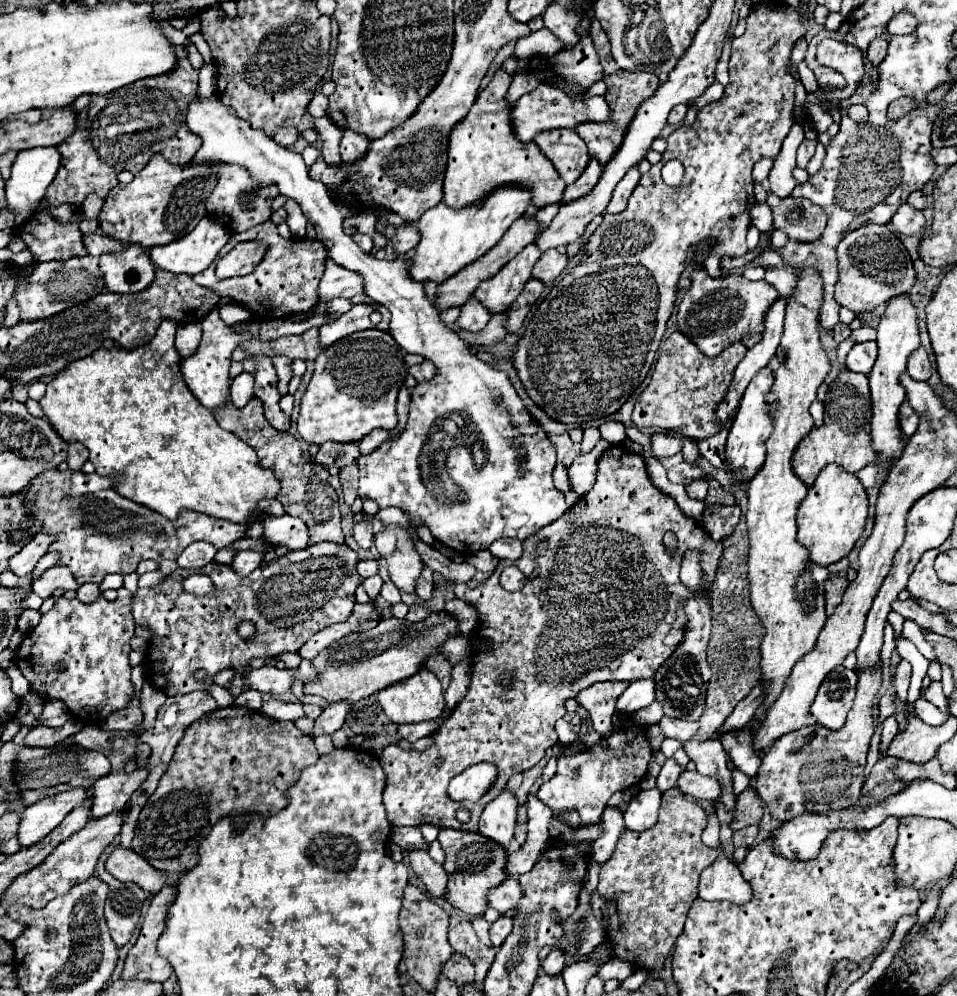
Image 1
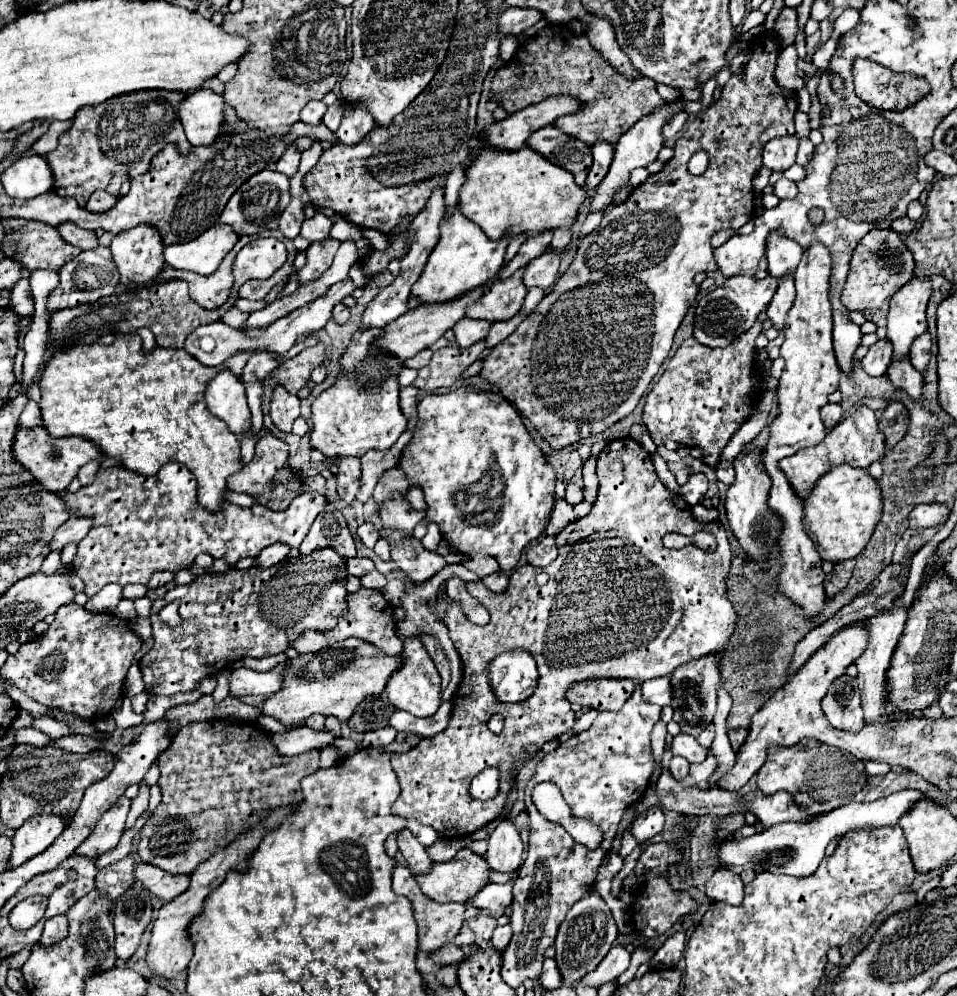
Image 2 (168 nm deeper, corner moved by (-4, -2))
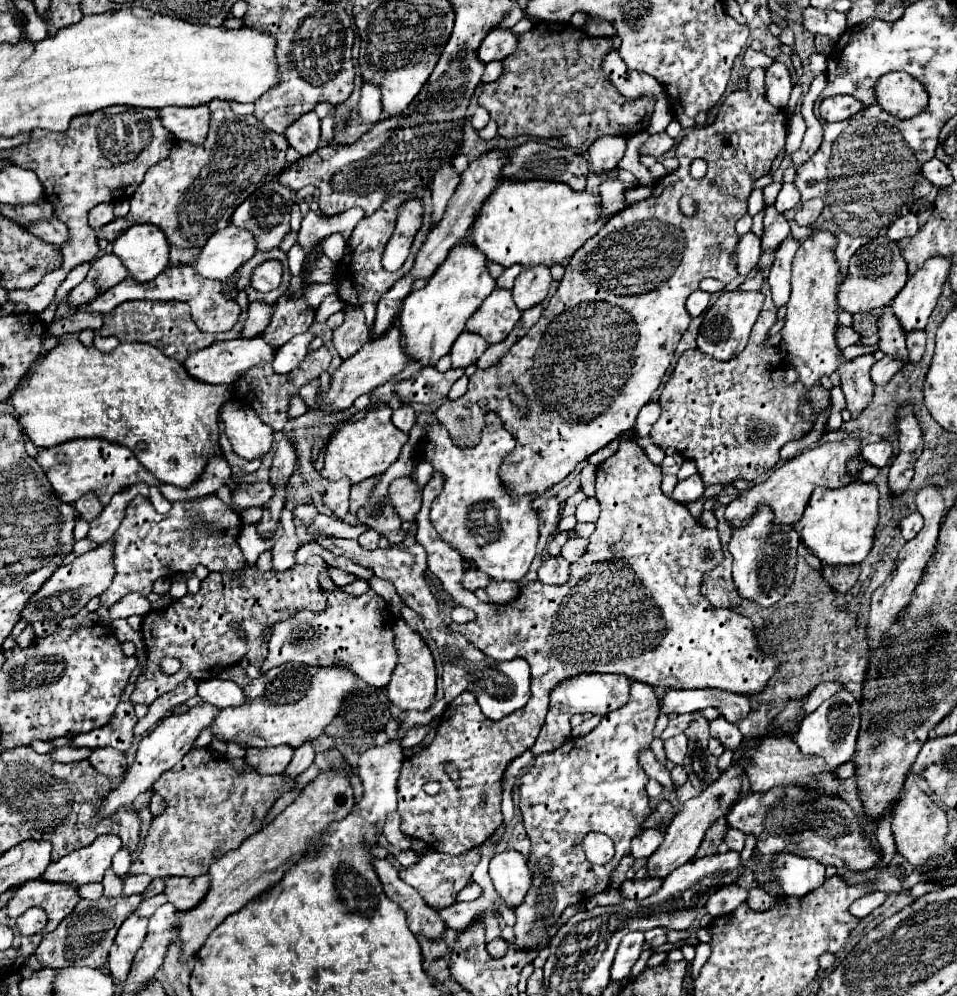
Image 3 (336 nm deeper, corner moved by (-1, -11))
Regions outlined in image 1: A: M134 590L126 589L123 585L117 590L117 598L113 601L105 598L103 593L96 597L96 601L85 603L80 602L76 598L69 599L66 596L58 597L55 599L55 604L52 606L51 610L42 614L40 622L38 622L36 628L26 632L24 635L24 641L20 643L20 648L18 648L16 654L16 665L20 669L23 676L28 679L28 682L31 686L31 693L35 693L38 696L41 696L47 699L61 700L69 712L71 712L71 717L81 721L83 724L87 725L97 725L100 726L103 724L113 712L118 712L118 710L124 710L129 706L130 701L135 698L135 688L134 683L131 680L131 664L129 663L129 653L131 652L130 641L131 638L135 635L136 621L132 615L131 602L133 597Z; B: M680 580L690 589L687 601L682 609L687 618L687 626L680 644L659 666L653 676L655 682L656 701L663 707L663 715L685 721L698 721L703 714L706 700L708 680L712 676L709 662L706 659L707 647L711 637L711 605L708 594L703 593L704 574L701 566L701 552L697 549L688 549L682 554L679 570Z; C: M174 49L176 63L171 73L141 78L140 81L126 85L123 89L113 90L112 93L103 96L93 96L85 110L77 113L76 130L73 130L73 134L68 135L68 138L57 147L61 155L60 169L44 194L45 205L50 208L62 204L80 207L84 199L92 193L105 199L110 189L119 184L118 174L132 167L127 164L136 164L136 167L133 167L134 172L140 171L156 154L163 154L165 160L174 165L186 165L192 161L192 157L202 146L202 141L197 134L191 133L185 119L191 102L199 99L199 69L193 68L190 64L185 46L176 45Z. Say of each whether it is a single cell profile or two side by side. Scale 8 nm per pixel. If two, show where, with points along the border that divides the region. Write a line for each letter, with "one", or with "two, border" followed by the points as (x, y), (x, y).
A: one
B: one
C: one

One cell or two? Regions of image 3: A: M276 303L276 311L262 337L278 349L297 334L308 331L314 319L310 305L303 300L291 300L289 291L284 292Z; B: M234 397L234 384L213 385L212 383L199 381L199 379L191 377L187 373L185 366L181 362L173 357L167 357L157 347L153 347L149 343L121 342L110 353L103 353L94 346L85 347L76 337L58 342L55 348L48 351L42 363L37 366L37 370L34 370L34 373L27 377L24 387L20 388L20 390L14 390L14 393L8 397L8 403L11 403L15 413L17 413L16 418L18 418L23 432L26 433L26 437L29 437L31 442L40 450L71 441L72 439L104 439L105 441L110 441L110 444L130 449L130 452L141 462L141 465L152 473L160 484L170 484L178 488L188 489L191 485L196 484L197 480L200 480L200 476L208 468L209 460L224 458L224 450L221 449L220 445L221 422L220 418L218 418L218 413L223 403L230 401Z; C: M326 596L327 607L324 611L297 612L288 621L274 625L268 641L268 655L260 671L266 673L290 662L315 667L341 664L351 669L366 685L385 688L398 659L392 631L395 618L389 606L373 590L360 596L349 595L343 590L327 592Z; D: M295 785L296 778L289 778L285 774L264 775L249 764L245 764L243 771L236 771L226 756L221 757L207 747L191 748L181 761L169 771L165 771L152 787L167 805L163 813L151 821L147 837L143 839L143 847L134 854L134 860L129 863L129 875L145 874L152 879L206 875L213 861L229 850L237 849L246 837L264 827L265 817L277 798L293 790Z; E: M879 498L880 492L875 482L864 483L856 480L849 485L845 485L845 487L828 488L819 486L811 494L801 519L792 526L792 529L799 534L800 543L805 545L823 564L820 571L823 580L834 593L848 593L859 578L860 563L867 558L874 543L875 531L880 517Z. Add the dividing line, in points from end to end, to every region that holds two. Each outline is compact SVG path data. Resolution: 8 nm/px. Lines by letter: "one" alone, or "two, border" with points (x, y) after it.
A: one
B: one
C: one
D: one
E: two, border (859, 564), (827, 564), (823, 566)

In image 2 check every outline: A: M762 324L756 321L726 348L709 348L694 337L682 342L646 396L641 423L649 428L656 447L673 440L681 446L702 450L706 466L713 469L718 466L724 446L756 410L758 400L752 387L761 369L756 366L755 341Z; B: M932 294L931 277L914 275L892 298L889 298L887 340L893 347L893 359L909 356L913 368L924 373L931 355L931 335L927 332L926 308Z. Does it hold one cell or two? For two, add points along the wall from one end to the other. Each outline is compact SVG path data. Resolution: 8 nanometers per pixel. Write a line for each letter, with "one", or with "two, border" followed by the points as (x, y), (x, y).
A: one
B: two, border (926, 332), (924, 331), (911, 343), (909, 355)

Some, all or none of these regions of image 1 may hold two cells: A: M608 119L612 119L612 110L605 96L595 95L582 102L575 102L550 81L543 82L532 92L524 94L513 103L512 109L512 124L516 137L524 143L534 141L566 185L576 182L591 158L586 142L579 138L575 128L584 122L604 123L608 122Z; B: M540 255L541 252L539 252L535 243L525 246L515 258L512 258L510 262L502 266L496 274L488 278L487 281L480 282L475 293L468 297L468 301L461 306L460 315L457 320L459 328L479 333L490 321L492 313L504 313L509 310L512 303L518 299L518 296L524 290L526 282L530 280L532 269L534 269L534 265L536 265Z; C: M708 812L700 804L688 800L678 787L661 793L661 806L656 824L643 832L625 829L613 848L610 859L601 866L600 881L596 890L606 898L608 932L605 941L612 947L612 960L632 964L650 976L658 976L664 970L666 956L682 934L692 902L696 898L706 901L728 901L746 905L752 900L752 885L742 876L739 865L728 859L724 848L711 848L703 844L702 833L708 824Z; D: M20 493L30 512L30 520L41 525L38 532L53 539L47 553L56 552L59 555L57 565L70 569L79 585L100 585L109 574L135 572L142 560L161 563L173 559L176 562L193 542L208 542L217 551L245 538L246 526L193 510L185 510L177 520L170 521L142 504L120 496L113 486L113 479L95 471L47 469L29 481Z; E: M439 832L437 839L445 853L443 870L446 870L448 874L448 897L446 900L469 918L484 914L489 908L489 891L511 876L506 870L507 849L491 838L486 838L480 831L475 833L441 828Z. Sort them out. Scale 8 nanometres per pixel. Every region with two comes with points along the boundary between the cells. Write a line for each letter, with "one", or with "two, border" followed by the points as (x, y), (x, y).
A: two, border (574, 130), (563, 127), (543, 130), (533, 140)
B: two, border (472, 295), (482, 304), (491, 313)
C: two, border (723, 852), (698, 876), (697, 895), (699, 897)
D: one
E: one

